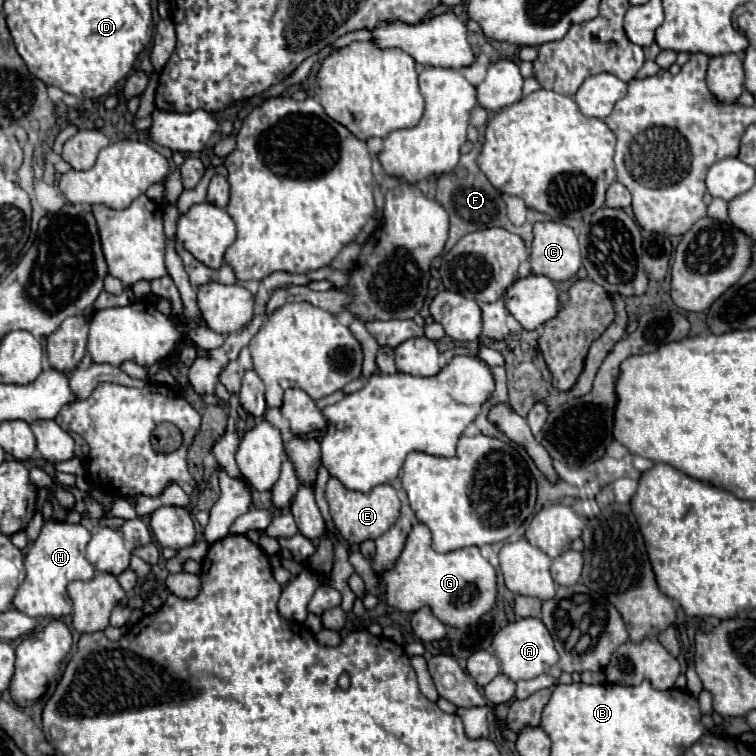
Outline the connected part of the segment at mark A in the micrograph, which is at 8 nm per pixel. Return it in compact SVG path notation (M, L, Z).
M523 618L501 628L493 638L493 652L501 662L503 674L511 680L529 680L545 672L545 668L553 666L559 660L559 654L553 646L553 638L547 626L539 618Z

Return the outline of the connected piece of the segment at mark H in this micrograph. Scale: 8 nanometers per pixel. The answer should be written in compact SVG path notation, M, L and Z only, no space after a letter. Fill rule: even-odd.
M49 520L37 540L31 544L25 556L27 578L15 594L13 606L33 618L53 616L61 618L73 612L73 602L67 594L67 584L73 580L91 580L95 576L95 568L85 558L85 546L91 538L91 532L83 524L67 524Z

